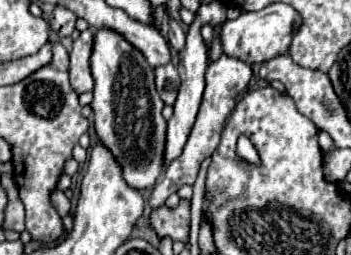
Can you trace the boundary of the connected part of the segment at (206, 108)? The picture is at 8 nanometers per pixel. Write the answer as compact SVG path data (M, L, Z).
M222 55L218 61L214 61L214 63L208 65L208 71L206 71L206 91L204 91L204 99L202 99L196 123L194 123L194 127L190 131L188 141L186 141L184 151L180 153L180 157L176 157L174 161L170 161L170 165L164 171L164 175L154 185L154 189L150 193L150 199L148 199L148 205L152 209L162 207L164 201L168 199L168 195L176 193L182 185L194 185L202 161L206 157L210 157L214 153L214 149L218 147L224 123L226 123L228 115L234 111L236 97L238 97L238 93L242 93L246 89L250 77L252 77L250 65L246 65L244 61L238 61L234 57Z

